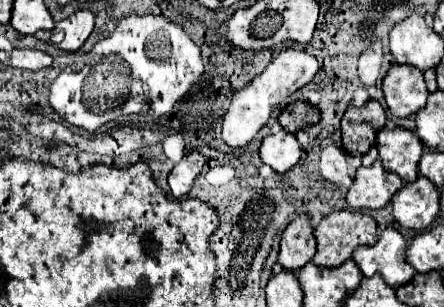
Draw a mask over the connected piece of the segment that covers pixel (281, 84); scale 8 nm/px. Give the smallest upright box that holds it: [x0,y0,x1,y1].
[222,47,320,147]

